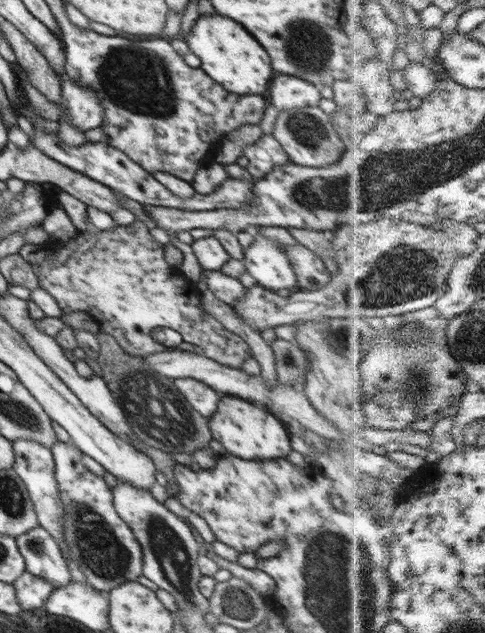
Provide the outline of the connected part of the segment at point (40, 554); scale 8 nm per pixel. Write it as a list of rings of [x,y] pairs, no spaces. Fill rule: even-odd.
[[[41,526],[16,538],[26,571],[48,580],[55,589],[68,585],[71,576],[62,550],[47,530]]]

